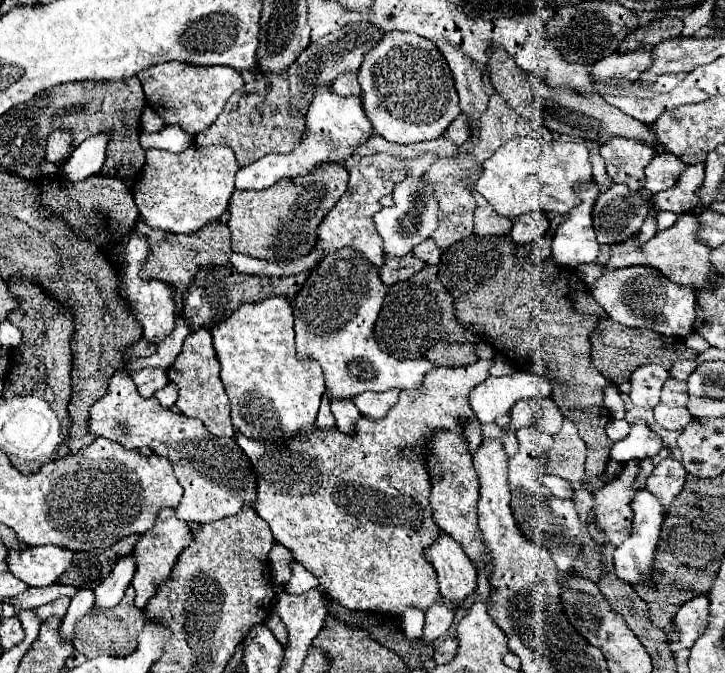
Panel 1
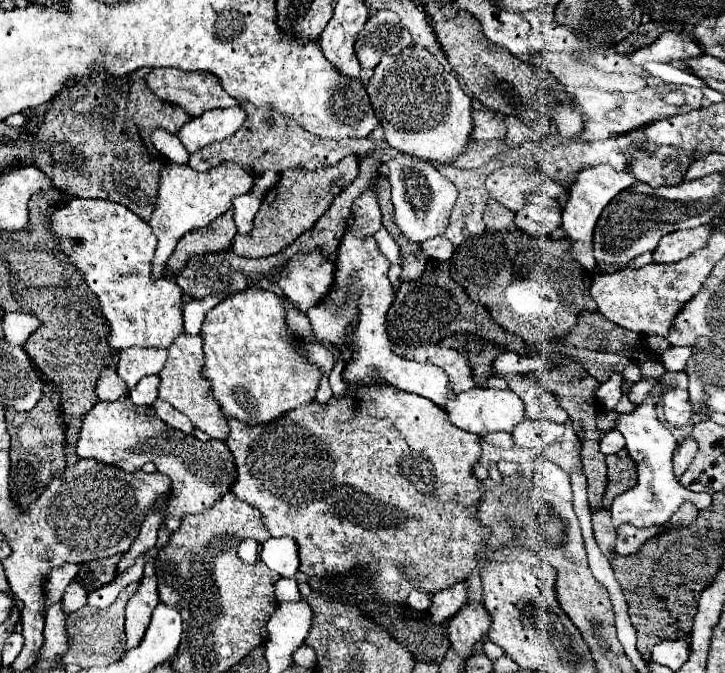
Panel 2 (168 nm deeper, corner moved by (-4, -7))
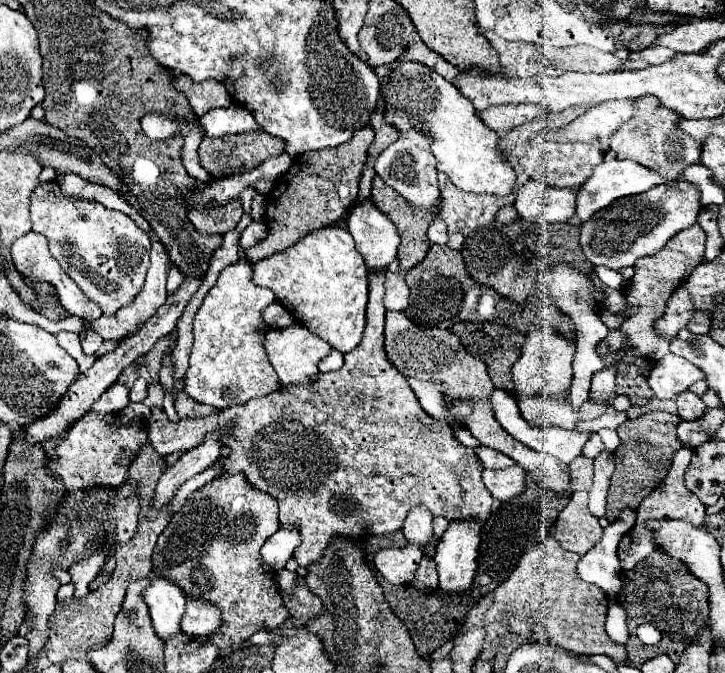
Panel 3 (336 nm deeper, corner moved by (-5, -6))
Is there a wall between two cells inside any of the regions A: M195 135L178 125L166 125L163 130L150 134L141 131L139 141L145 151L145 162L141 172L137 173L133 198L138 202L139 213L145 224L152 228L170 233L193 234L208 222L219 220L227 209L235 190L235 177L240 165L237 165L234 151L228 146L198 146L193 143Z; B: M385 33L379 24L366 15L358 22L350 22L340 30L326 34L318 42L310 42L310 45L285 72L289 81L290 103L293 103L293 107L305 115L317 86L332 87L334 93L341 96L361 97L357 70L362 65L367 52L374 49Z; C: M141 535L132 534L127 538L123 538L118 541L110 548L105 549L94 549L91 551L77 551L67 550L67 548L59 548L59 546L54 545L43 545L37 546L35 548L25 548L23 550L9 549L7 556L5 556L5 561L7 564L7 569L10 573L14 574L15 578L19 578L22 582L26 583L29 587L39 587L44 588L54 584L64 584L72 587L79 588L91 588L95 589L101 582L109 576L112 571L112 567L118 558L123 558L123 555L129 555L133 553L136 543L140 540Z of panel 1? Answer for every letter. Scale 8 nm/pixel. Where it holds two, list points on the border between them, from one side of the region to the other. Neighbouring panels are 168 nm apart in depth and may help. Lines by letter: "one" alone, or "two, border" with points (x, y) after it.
A: two, border (193, 144), (179, 152), (160, 148), (150, 148), (145, 151)
B: two, border (356, 71), (344, 70), (333, 80), (331, 86)
C: two, border (75, 553), (72, 556), (69, 567), (57, 582)

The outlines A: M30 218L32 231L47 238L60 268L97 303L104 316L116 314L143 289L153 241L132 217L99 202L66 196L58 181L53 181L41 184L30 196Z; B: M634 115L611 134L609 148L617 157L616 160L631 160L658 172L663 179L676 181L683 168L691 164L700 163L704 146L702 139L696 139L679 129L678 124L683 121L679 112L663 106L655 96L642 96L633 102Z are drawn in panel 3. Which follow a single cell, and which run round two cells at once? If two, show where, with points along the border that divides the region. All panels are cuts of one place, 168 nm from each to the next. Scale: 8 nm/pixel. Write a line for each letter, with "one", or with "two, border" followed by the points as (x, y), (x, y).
A: one
B: one

